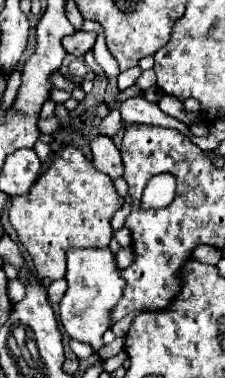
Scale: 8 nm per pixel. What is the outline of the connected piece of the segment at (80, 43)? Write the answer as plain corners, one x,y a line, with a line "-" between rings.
76,30
74,36
66,36
62,40
62,46
66,48
68,54
74,56
84,56
86,50
90,50
94,46
96,40
96,32
84,32
84,30

